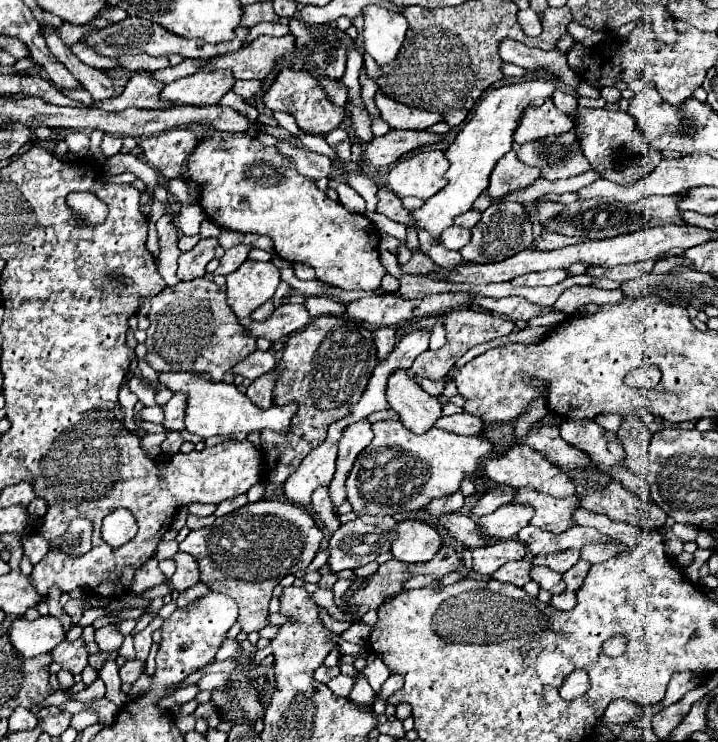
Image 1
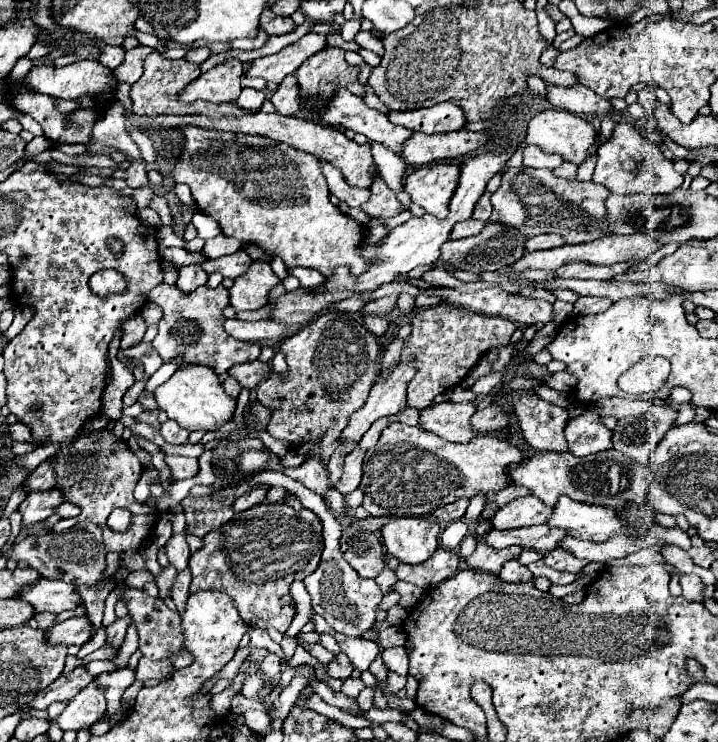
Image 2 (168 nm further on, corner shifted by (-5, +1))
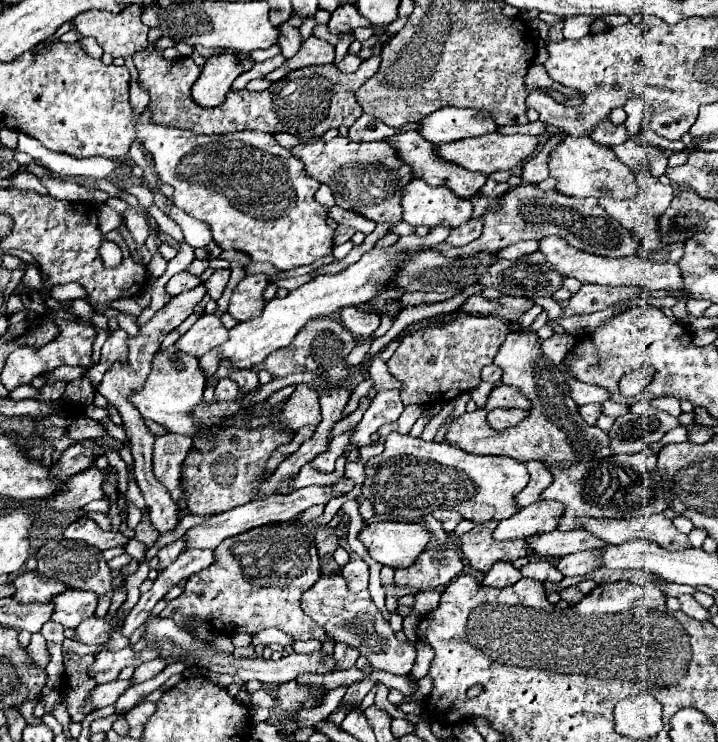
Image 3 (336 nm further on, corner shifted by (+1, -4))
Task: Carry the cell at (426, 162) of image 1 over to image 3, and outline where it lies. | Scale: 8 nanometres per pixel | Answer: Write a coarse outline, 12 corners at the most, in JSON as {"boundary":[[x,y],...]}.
{"boundary":[[412,180],[402,198],[410,226],[456,228],[472,202]]}

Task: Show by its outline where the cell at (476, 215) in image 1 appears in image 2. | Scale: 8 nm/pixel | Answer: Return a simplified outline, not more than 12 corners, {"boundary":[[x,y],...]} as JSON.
{"boundary":[[484,193],[472,219],[488,221],[492,213],[490,193]]}

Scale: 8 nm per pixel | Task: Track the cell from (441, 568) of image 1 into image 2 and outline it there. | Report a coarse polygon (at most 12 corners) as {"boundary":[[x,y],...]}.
{"boundary":[[438,549],[426,563],[396,569],[398,579],[426,591],[454,577],[458,555]]}

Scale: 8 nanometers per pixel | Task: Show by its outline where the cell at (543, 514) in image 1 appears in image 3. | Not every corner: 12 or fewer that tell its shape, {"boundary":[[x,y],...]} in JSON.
{"boundary":[[670,518],[586,520],[584,530],[608,544],[654,542],[690,548]]}

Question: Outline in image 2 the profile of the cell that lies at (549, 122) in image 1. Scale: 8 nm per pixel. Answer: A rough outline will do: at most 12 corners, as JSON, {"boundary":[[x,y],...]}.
{"boundary":[[556,107],[530,119],[526,143],[582,163],[594,127]]}

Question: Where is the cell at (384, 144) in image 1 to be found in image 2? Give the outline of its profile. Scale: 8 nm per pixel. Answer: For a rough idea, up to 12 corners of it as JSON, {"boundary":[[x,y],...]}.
{"boundary":[[412,133],[400,159],[426,165],[476,151],[488,135]]}

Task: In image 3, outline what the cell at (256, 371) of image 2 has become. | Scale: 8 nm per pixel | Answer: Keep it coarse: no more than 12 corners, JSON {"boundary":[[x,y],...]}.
{"boundary":[[224,378],[216,384],[216,400],[240,396],[234,380]]}

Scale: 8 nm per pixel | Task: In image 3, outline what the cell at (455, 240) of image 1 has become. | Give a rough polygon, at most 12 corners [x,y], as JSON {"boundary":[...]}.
{"boundary":[[482,220],[450,230],[446,242],[466,246],[482,234]]}

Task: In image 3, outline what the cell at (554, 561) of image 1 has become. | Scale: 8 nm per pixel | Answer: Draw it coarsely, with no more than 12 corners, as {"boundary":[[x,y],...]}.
{"boundary":[[576,552],[558,560],[564,576],[586,576],[602,566],[600,552]]}

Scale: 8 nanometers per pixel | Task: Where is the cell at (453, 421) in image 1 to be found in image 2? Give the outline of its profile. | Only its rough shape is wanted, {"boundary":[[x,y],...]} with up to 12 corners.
{"boundary":[[498,405],[470,417],[474,431],[492,433],[508,425],[508,415]]}

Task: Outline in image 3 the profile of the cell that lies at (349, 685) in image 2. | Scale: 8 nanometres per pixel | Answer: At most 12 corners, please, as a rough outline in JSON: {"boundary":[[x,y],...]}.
{"boundary":[[260,688],[250,694],[258,708],[272,708],[276,698],[270,690]]}

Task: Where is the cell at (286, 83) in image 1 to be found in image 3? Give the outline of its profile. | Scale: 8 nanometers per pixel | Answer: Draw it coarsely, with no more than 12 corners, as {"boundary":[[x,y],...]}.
{"boundary":[[418,132],[392,136],[400,156],[430,186],[474,198],[484,174],[464,170],[436,154]]}

